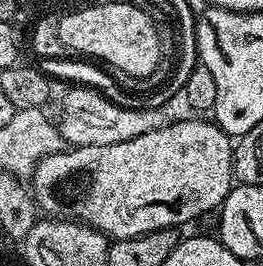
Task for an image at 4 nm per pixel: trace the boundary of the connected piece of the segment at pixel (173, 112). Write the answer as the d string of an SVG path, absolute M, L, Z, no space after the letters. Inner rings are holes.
M74 86L62 100L62 113L56 116L58 133L70 146L112 146L116 142L128 142L128 138L140 138L152 130L172 126L184 116L184 100L174 95L170 100L158 102L155 108L125 108L106 100L101 93L89 87Z

